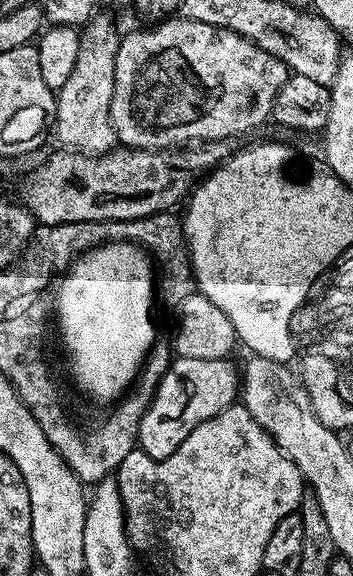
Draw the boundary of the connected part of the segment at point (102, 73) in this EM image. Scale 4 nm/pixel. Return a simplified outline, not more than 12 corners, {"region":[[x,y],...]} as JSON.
{"region":[[92,19],[55,96],[66,151],[116,149],[110,118],[120,31]]}

